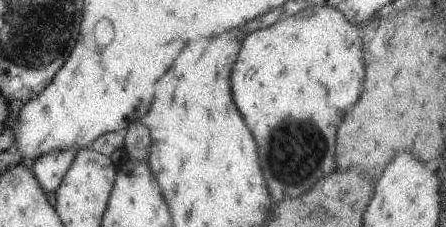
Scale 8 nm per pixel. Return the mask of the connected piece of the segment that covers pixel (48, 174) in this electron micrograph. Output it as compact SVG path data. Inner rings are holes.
M64 150L64 152L48 152L38 156L31 164L32 176L38 182L44 194L55 192L62 181L62 176L70 167L70 162L76 156L77 150Z

